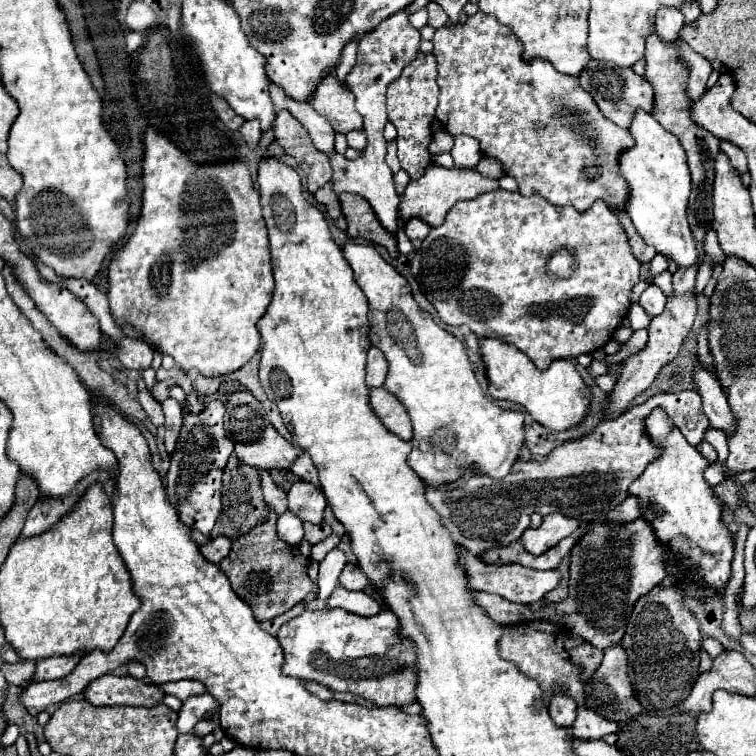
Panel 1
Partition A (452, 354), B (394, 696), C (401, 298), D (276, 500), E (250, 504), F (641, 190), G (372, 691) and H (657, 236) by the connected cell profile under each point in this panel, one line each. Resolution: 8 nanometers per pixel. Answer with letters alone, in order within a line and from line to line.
A C
B G
D
E
F H

